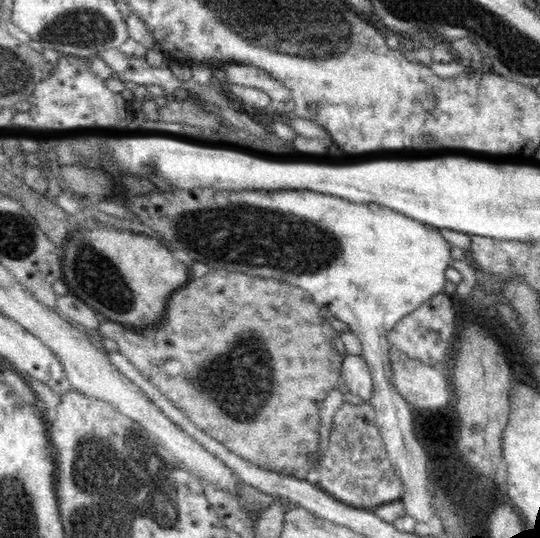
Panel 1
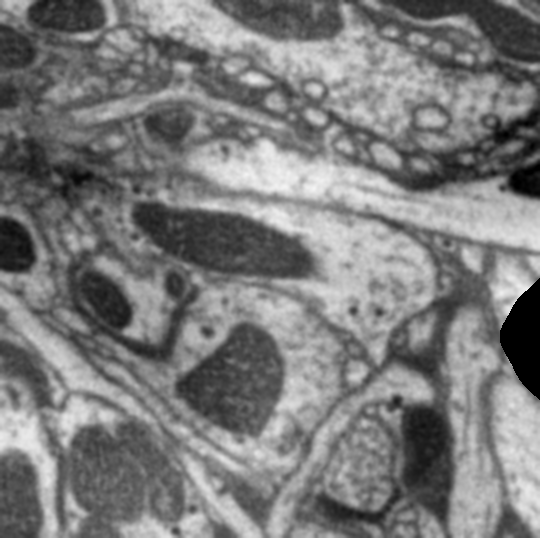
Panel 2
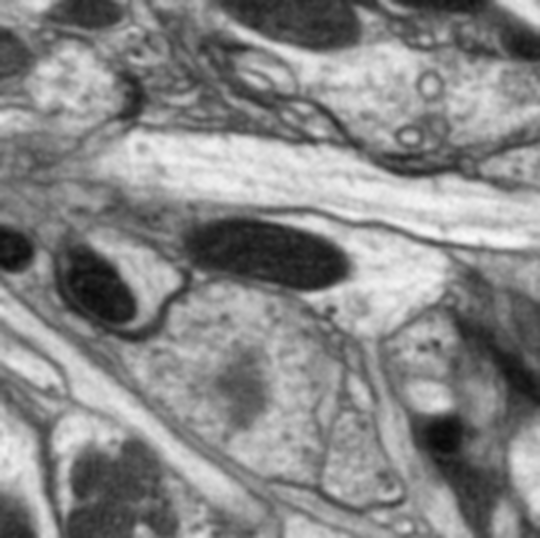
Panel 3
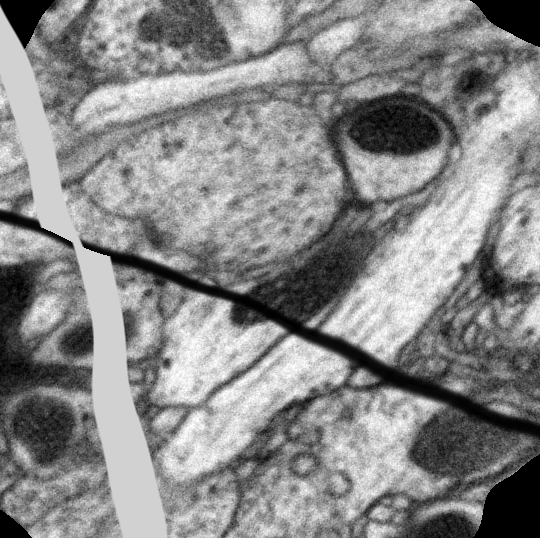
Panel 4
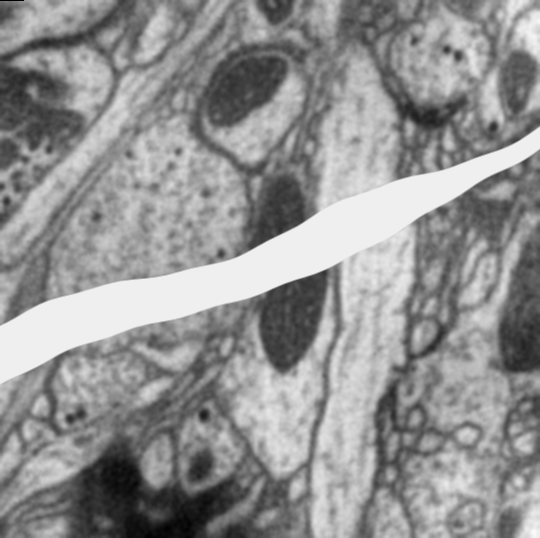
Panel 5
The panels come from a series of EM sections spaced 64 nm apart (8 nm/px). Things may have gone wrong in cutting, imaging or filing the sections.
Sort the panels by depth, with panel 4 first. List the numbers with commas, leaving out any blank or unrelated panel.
4, 5, 3, 1, 2

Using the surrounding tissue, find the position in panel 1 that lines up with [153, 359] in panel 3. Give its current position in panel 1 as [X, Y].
[154, 350]

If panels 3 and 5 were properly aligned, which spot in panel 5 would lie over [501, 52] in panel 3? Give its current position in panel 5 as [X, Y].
[501, 500]

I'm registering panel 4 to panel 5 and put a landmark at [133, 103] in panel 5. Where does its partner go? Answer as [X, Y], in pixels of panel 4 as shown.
[283, 72]

